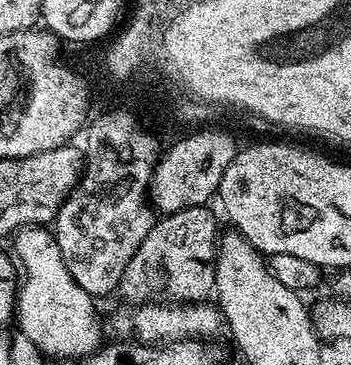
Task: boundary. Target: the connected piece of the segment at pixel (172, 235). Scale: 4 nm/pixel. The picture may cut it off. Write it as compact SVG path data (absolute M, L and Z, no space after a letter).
M209 207L185 208L155 219L148 236L124 267L120 293L131 305L197 304L214 291L216 231Z

